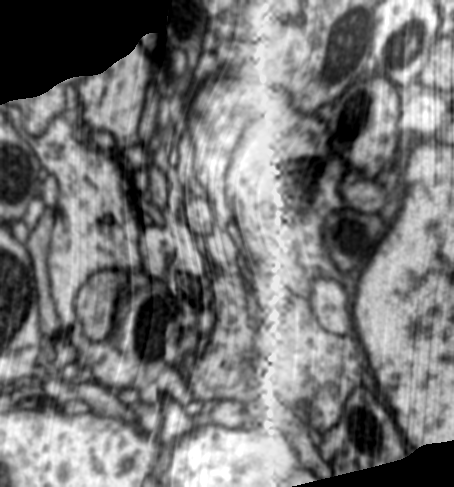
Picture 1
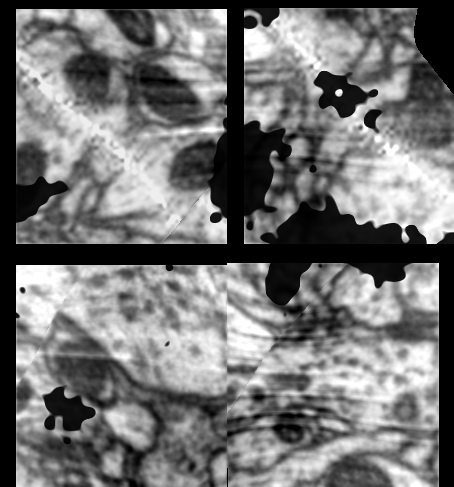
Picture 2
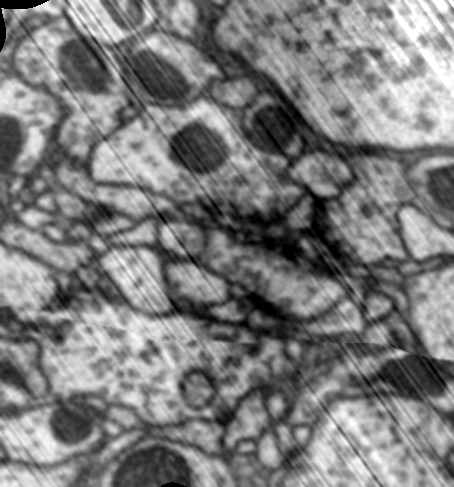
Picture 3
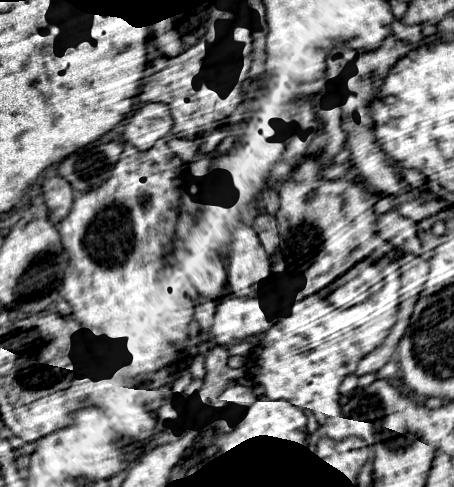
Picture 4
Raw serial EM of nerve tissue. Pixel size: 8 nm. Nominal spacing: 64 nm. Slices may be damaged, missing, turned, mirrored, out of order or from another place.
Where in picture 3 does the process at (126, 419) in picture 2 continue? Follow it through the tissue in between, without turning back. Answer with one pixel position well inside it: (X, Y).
(323, 175)

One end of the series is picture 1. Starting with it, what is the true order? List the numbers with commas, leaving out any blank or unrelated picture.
1, 4, 3, 2

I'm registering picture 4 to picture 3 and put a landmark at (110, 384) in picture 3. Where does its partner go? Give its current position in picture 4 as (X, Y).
(336, 372)

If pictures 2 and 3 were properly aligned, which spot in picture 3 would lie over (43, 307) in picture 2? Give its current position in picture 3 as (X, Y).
(267, 37)

